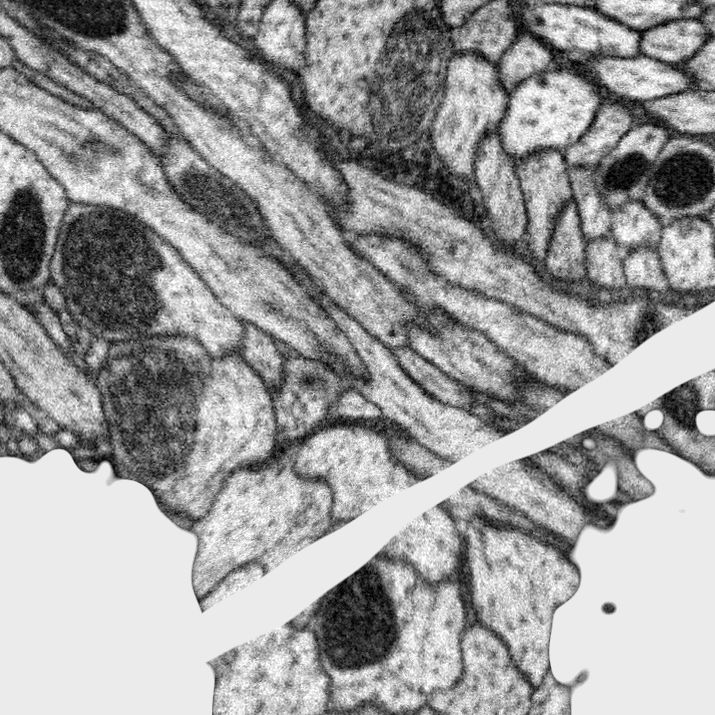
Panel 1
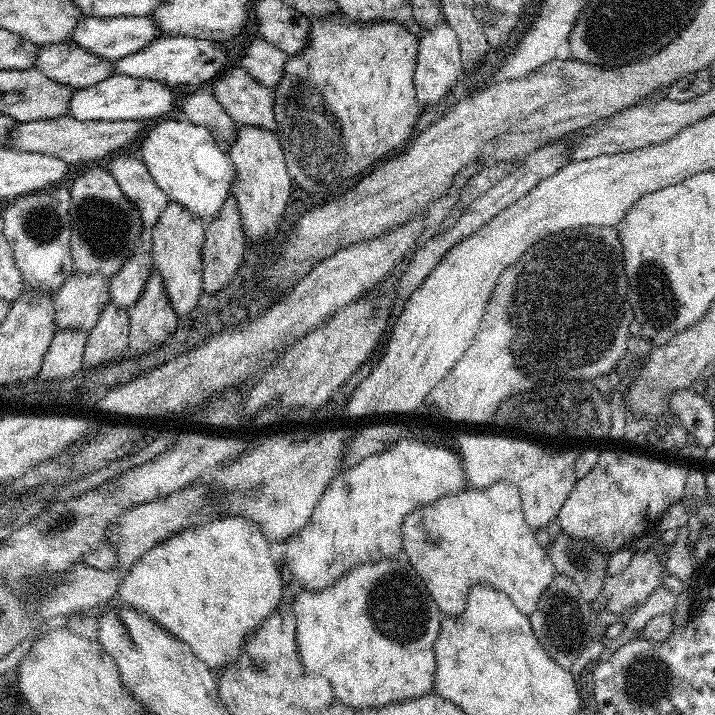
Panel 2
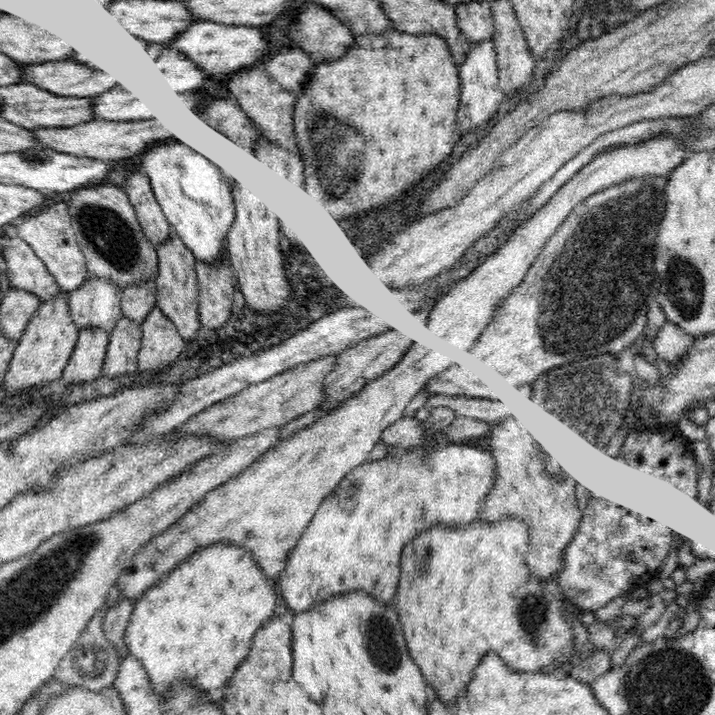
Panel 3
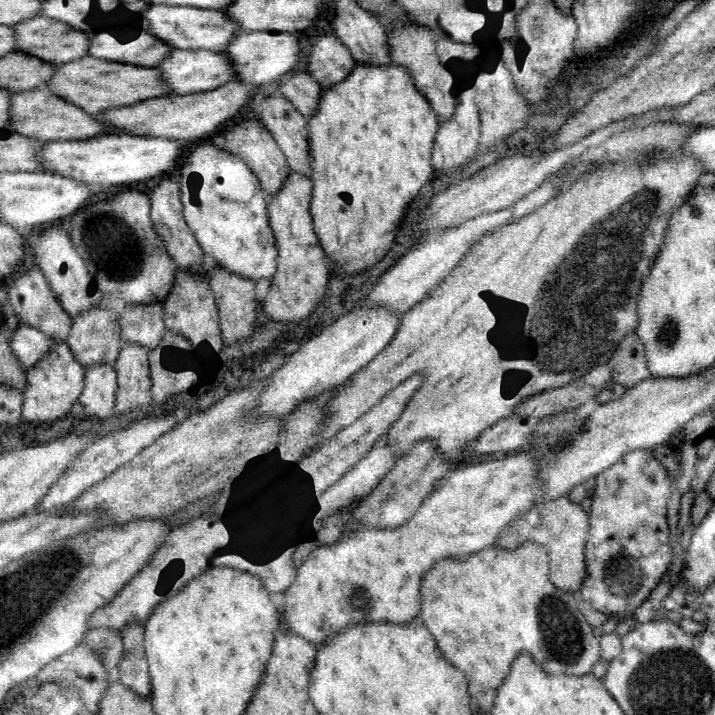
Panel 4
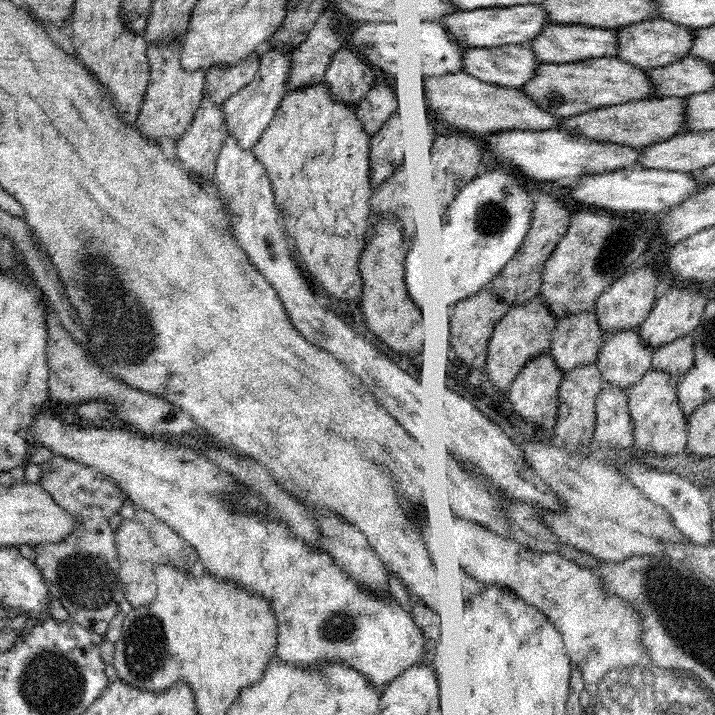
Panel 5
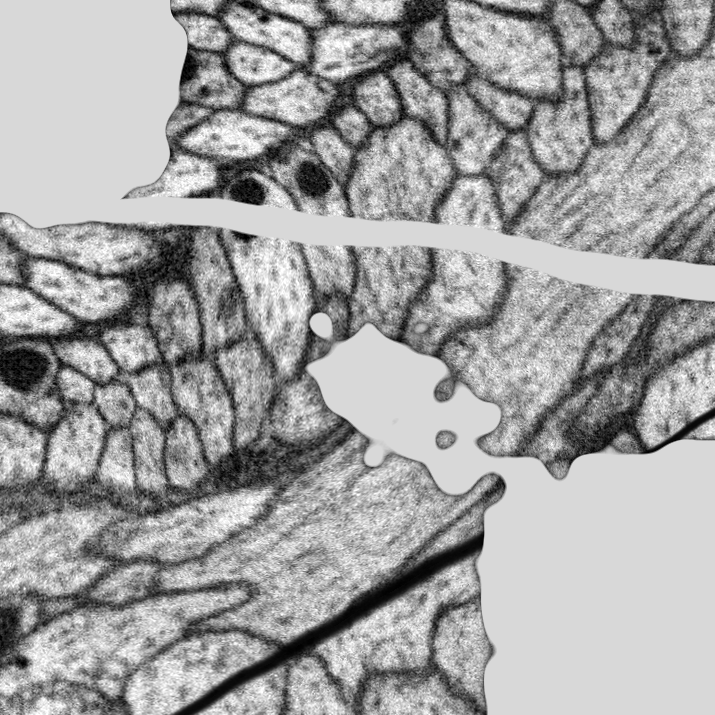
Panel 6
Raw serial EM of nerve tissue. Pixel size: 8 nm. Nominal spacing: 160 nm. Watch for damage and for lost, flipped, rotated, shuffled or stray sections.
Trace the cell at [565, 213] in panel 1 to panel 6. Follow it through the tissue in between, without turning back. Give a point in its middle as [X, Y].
[185, 461]

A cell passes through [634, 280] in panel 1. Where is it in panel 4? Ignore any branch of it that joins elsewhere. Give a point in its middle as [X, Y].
[97, 400]

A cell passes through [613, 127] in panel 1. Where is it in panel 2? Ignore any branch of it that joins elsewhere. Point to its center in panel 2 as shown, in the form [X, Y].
[133, 176]

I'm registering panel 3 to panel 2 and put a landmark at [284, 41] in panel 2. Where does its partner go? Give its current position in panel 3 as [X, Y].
[287, 30]

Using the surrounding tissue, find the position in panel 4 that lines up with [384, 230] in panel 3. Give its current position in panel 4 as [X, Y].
[371, 222]

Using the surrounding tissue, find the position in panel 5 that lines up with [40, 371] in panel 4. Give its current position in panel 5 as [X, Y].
[684, 365]

